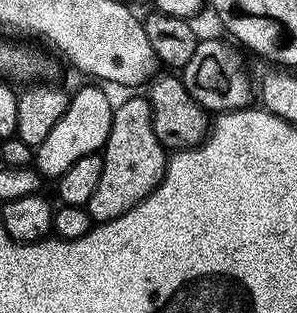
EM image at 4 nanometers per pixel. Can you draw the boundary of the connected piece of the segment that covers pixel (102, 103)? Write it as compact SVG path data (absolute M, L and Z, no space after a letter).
M91 85L95 87L83 87L79 92L71 95L69 105L65 109L65 113L61 116L61 121L57 121L57 125L53 125L53 130L45 136L45 141L41 141L39 147L33 151L33 166L44 180L57 181L65 173L65 169L71 168L76 161L81 161L81 157L89 157L96 153L102 152L103 147L107 143L109 137L109 125L113 125L113 113L115 107L111 99L102 91L104 88L99 85Z

